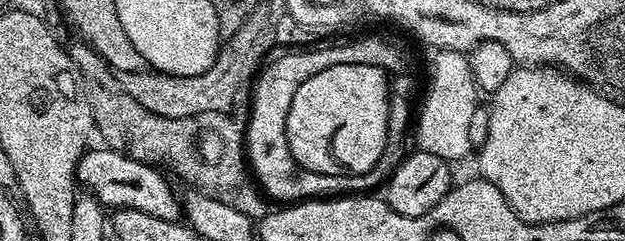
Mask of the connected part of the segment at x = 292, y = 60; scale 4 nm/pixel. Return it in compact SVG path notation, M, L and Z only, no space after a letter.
M358 37L343 45L326 45L323 49L302 49L299 53L286 53L283 57L276 58L271 65L270 63L271 61L258 73L253 84L250 115L246 122L246 159L255 182L267 198L275 202L278 200L278 203L343 196L339 189L322 189L322 185L318 185L318 173L299 165L292 155L286 134L292 99L303 83L308 83L312 75L320 75L320 71L328 67L371 65L387 71L402 71L406 69L405 55L392 42L385 41L382 37Z

